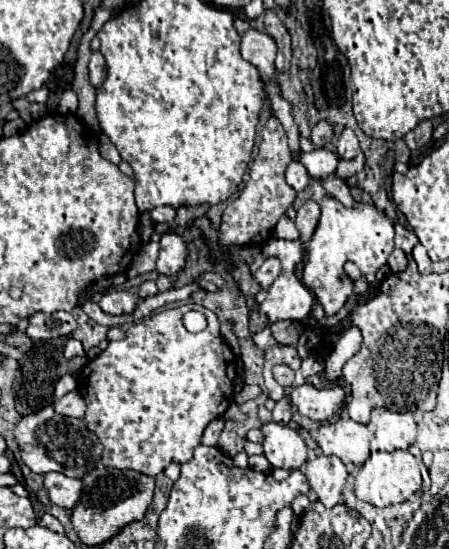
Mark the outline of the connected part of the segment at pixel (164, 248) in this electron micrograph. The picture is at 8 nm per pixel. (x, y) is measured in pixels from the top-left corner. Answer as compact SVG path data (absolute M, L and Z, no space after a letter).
M164 234L160 240L160 254L156 260L156 272L164 276L176 276L187 257L187 245L178 234Z

